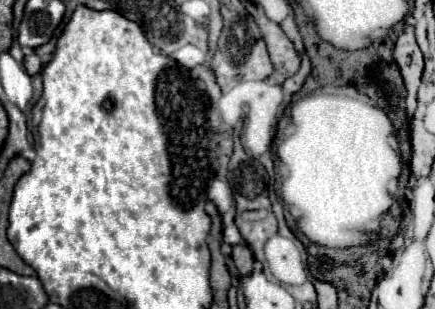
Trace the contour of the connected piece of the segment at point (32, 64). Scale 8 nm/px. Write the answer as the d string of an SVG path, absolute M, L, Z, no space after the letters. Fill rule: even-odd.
M27 54L23 64L25 64L25 70L27 70L29 76L33 76L33 74L37 74L41 70L41 58L37 54Z

